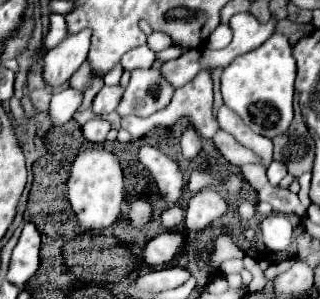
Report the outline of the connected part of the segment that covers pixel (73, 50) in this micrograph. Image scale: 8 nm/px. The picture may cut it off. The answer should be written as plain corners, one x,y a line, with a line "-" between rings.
81,29
81,33
69,33
57,47
49,49
43,59
43,77
49,85
63,85
77,67
87,59
91,45
89,29

